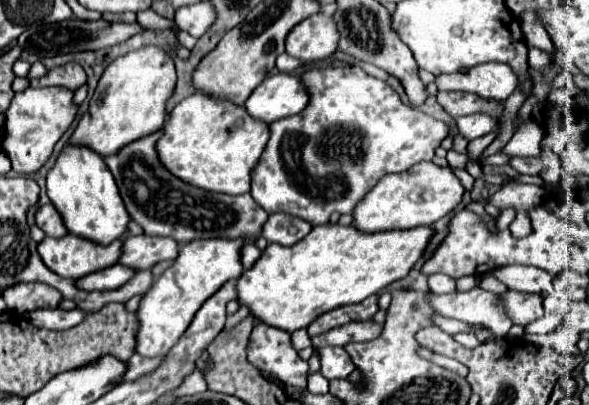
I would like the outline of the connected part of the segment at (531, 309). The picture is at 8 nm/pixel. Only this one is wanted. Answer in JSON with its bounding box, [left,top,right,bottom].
[500,290,544,326]

